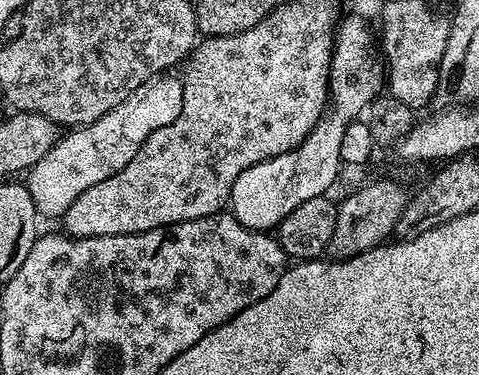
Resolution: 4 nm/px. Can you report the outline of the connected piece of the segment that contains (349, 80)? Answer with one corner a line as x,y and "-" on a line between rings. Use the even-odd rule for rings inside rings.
343,16
338,22
337,29
334,30
334,52
330,55
330,88
326,112
316,123
316,127
312,127
304,143
300,143
295,149
284,155
276,155
272,159
248,167
236,179
236,183
232,183
228,209
233,217
249,229
270,231
288,215
292,215
292,211
296,211
300,203
308,203
308,199
323,196
327,192
326,185
332,184
338,177
340,142
344,135
344,127
348,127
355,119
361,118
370,102
379,96
383,89
384,61
376,48
375,34
374,37
370,34
364,18

